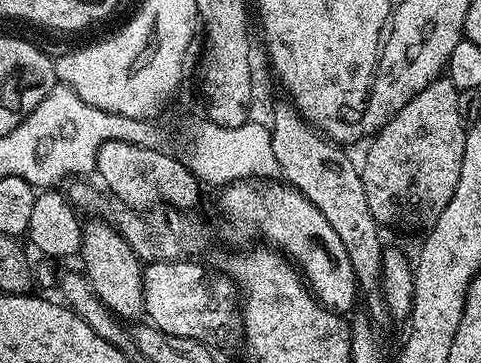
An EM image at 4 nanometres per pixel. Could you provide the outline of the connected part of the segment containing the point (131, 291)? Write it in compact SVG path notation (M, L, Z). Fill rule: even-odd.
M105 219L86 221L82 231L81 268L92 283L92 291L106 304L111 313L119 319L143 316L146 308L144 283L142 282L143 262L132 251L132 247L123 239L113 225Z

